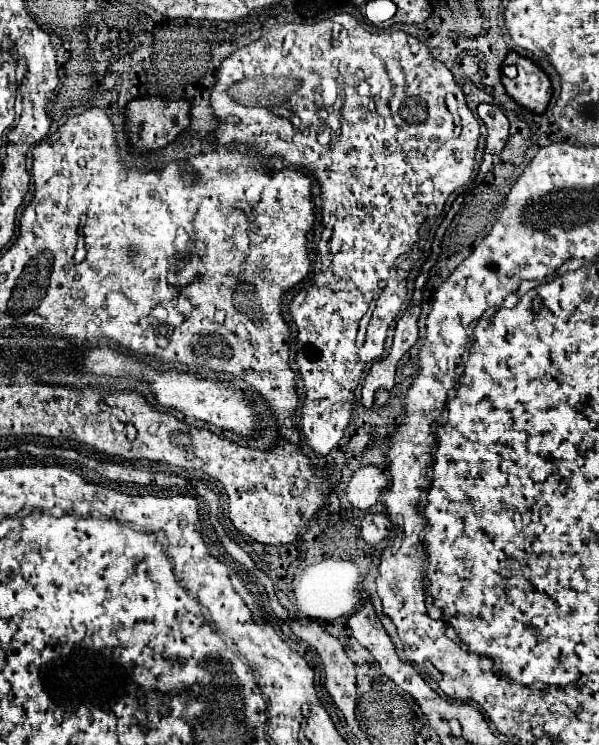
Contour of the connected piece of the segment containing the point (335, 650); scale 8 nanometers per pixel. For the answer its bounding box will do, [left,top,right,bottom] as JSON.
[289,620,357,728]

